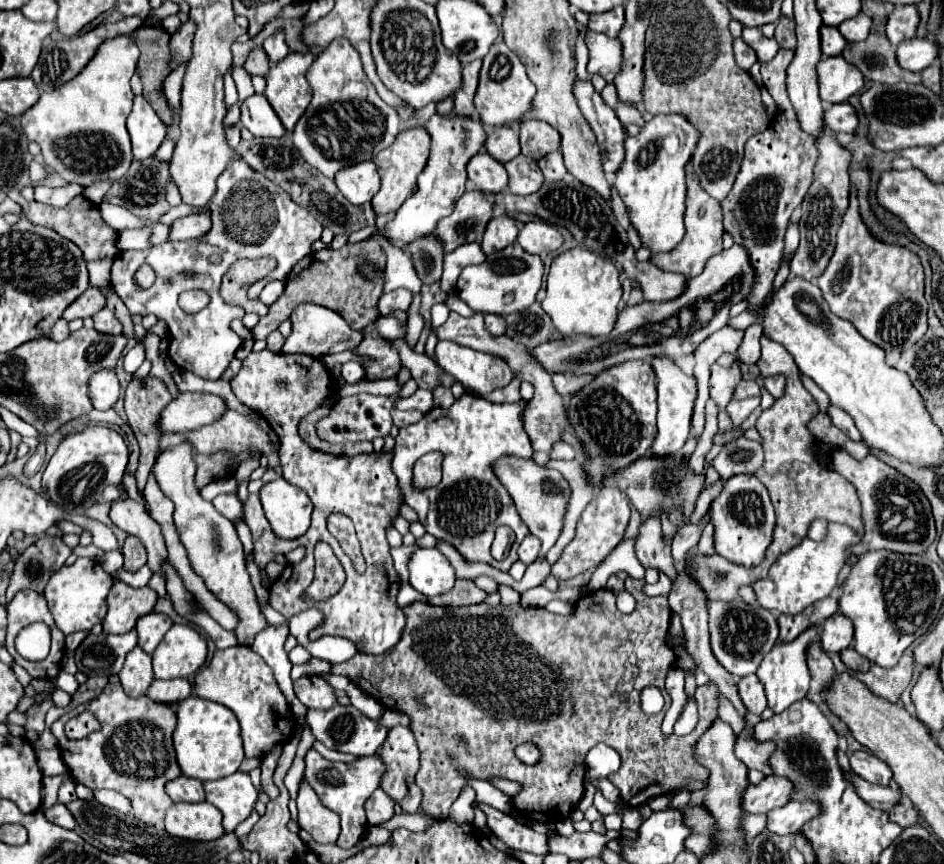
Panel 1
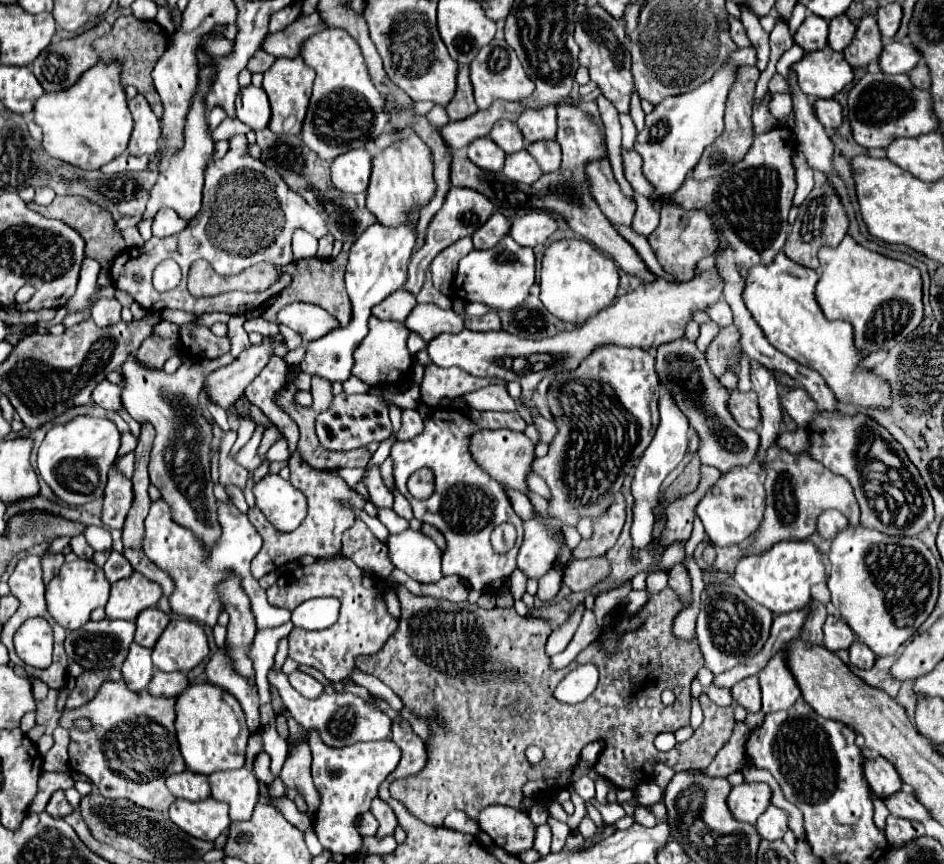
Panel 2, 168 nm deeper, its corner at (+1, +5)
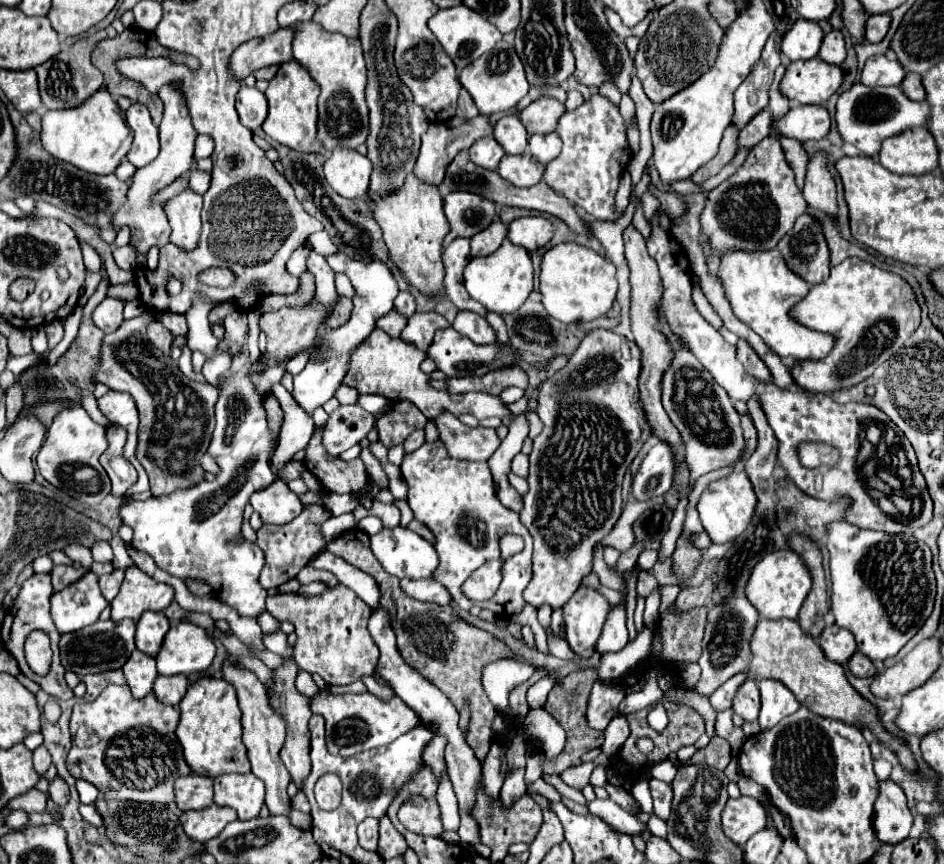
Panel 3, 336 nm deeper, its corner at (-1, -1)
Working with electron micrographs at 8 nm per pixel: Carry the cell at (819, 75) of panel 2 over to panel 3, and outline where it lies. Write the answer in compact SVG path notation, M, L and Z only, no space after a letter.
M814 57L790 63L780 89L794 103L824 105L842 85L842 77L844 73L838 65L830 65L820 57Z

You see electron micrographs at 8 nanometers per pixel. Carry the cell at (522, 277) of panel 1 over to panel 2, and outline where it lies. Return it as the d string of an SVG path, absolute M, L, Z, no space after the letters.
M506 235L496 247L484 251L474 249L464 259L460 259L453 284L458 296L466 297L466 301L470 303L474 301L484 303L494 311L514 309L530 295L530 287L534 285L534 269L536 269L534 251L518 245L510 235Z

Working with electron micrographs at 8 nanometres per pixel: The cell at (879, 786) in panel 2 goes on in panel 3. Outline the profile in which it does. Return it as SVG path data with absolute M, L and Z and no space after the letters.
M892 779L880 781L880 793L874 803L874 829L882 843L900 843L912 827L912 813L906 805L906 795Z

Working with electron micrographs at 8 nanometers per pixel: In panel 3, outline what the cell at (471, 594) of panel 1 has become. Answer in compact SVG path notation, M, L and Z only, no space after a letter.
M402 579L400 587L402 587L402 591L406 591L406 595L420 599L420 601L432 601L438 605L450 605L452 603L450 591L444 585L440 585L436 579L420 579L420 581Z

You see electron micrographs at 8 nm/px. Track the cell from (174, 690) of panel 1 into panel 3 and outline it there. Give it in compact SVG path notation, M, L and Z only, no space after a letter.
M158 675L154 681L154 695L158 701L166 705L178 705L186 695L186 689L188 689L188 679L184 675L174 675L174 677Z

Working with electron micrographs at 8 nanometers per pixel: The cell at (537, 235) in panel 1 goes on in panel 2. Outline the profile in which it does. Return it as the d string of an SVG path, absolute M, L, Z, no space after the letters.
M532 211L522 217L516 217L510 227L510 237L524 247L536 247L544 243L554 231L556 221L546 211Z

